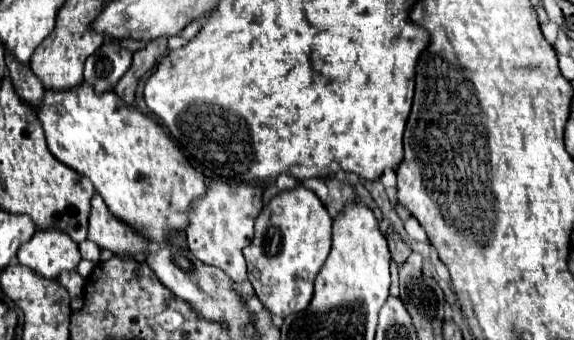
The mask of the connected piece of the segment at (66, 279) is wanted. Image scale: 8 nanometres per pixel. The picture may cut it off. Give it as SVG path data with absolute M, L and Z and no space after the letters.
M75 270L75 272L65 272L63 276L59 276L59 284L69 290L71 298L83 294L83 282L85 282L85 280L81 278L81 274L79 274L77 270Z

